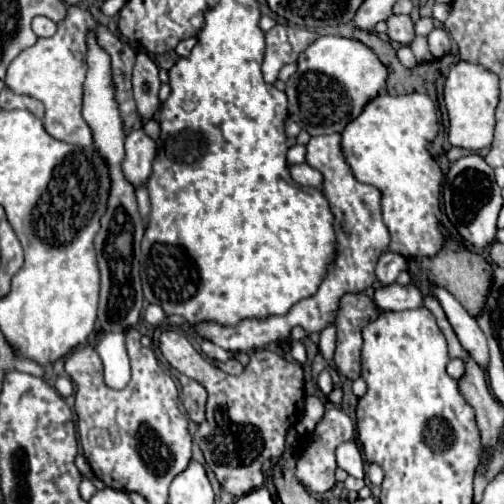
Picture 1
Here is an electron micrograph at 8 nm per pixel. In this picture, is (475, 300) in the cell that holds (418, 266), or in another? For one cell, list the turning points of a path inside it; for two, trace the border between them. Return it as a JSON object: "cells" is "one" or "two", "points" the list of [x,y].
{"cells":"one","points":[[445,274]]}

